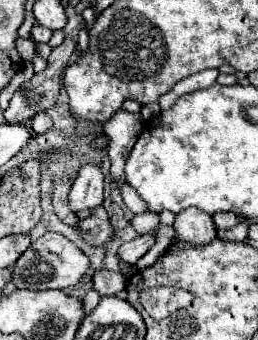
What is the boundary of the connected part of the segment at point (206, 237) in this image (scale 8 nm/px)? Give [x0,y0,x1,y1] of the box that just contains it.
[171,208,217,246]

